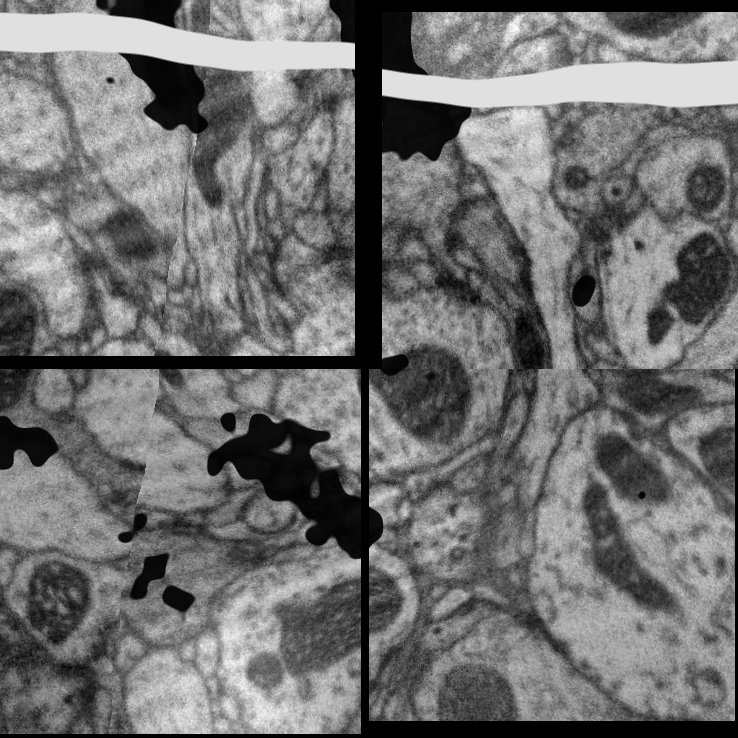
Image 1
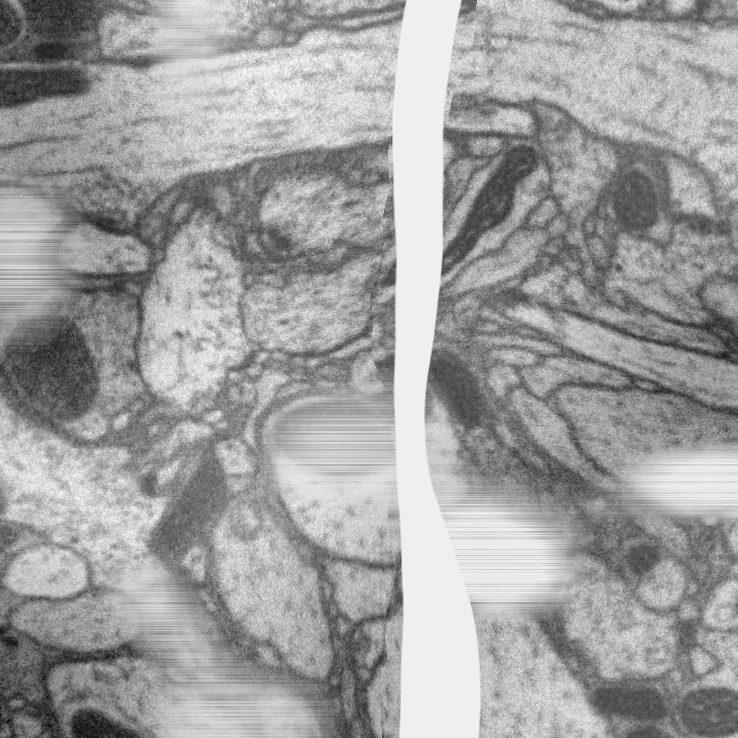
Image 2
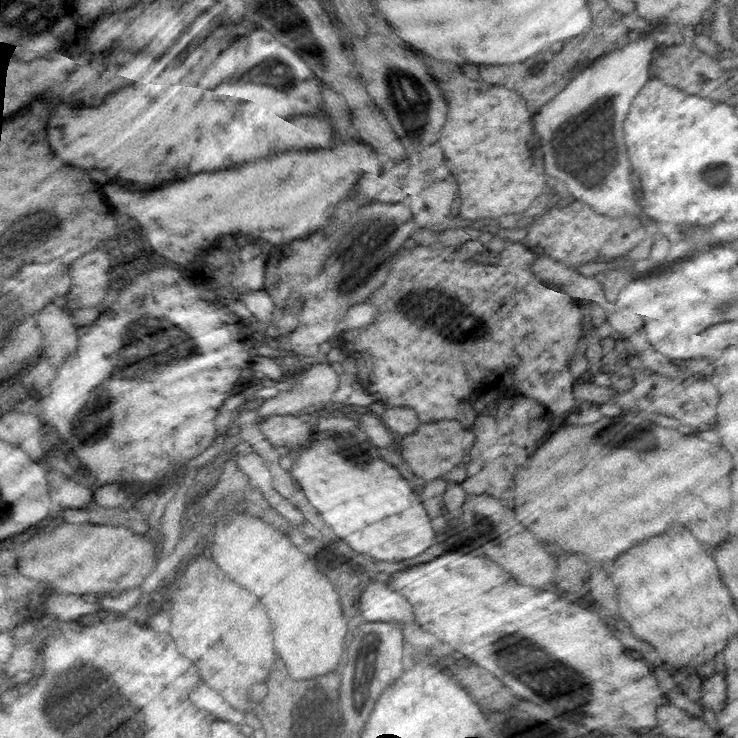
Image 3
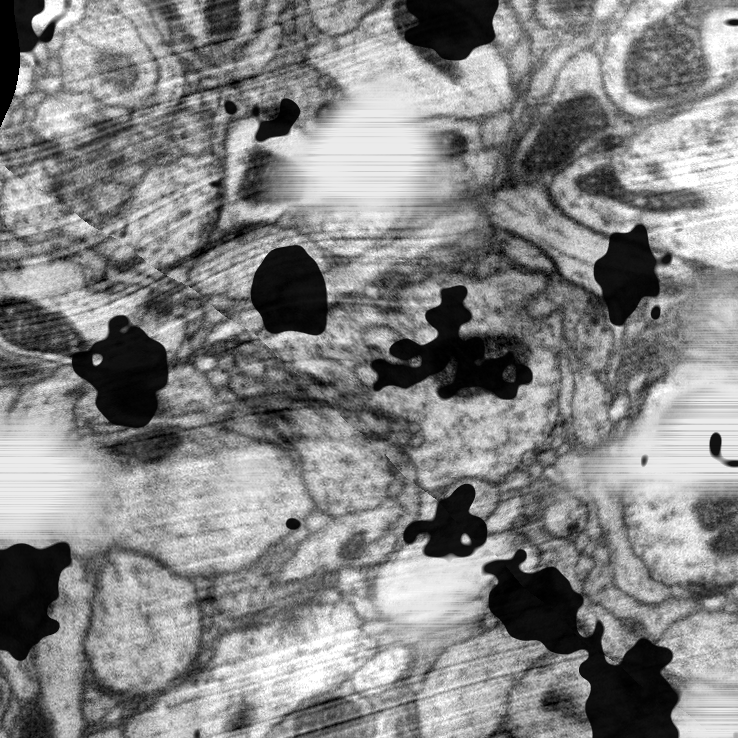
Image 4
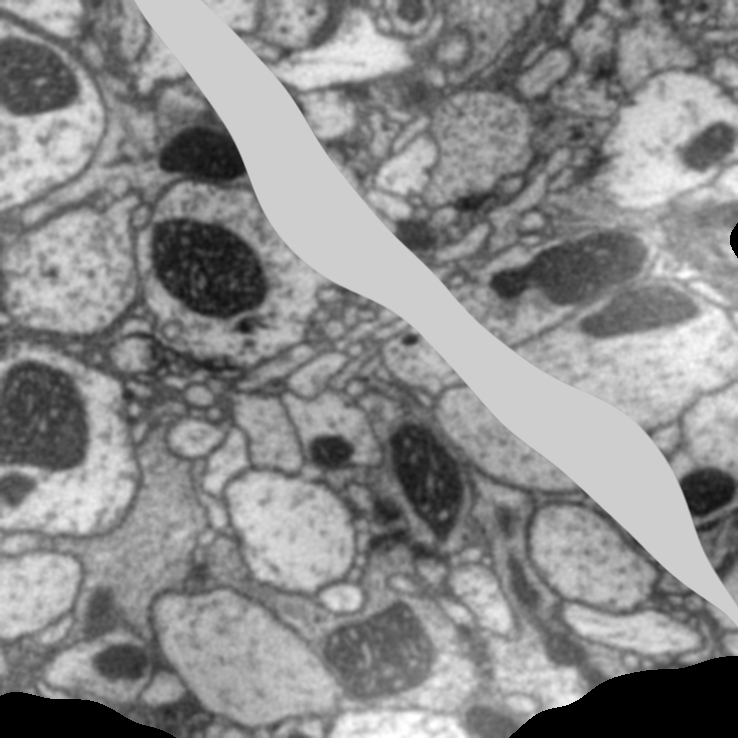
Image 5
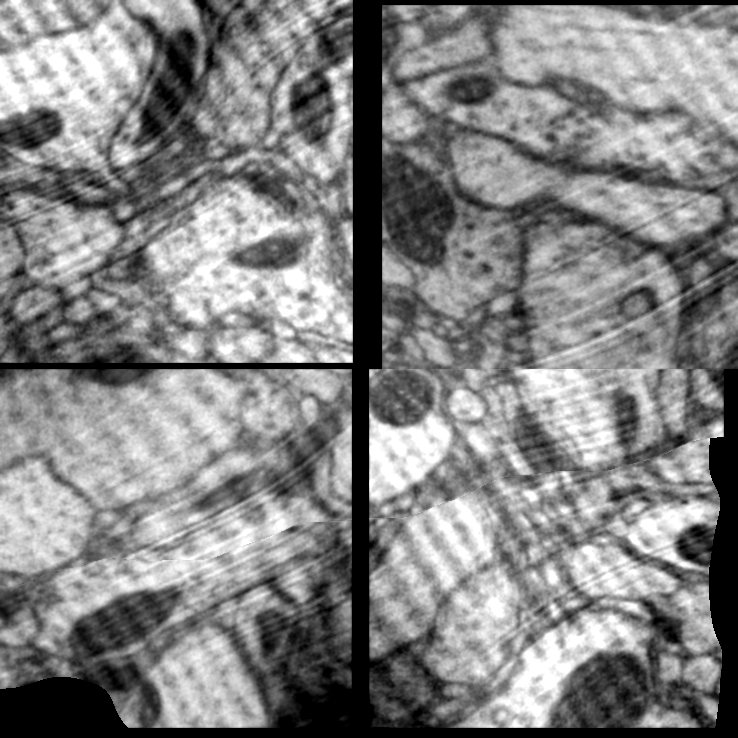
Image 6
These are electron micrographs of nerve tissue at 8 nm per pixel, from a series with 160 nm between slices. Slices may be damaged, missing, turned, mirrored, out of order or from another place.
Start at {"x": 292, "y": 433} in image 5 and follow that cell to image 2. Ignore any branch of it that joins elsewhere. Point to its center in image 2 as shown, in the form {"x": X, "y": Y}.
{"x": 574, "y": 370}

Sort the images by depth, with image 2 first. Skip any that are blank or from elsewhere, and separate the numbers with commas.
2, 6, 3, 4, 1, 5

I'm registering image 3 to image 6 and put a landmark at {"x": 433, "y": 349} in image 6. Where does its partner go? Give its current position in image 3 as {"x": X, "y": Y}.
{"x": 336, "y": 375}

